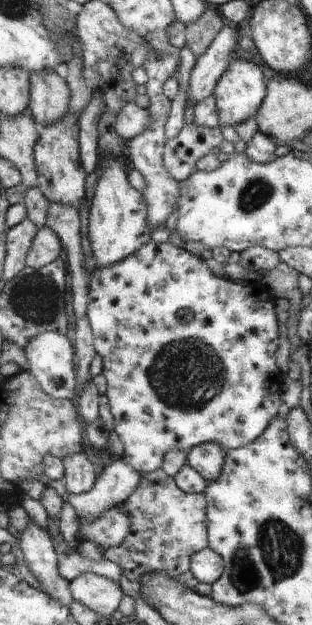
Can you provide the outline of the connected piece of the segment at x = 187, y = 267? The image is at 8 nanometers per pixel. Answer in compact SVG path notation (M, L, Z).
M171 242L150 243L140 248L138 252L124 261L108 267L97 268L92 273L90 281L90 303L88 315L91 327L94 331L97 352L103 358L103 375L107 381L106 396L113 419L115 420L114 431L123 441L126 453L124 461L127 461L142 475L152 473L164 465L164 459L172 449L191 450L204 442L222 445L224 449L239 448L251 443L266 429L270 420L276 416L277 409L281 404L281 372L275 365L275 351L278 346L278 319L274 312L275 302L268 295L268 290L260 282L234 283L234 280L214 277L202 261L184 248L179 248Z

